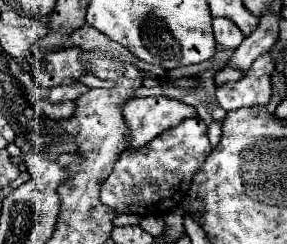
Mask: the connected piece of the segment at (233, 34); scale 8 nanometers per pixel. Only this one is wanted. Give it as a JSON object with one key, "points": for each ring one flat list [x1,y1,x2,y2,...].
{"points":[[214,18,214,38,220,46,236,48,244,40,244,34,228,18]]}

